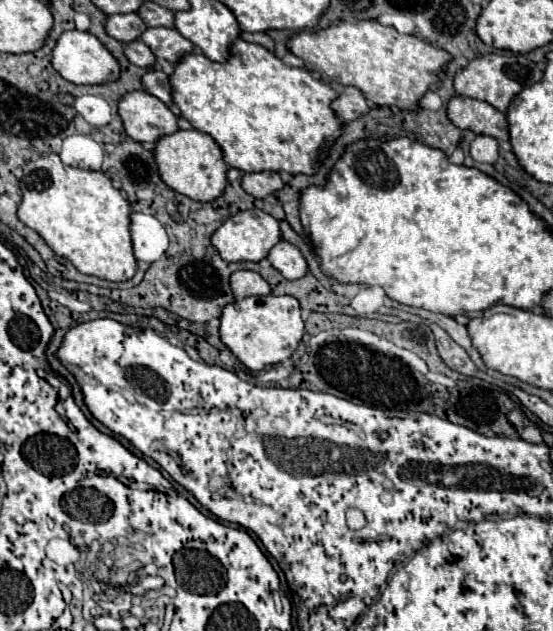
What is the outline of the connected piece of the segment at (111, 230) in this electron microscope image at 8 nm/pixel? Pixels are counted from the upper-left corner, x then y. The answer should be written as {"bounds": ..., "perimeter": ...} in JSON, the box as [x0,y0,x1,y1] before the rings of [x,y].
{"bounds":[17,155,137,281],"perimeter":[[[49,155],[29,161],[23,167],[23,177],[19,181],[19,187],[23,197],[17,211],[19,219],[27,227],[35,229],[59,257],[71,261],[81,273],[95,275],[107,281],[127,281],[135,275],[137,259],[133,255],[133,243],[129,237],[131,203],[125,199],[125,195],[119,189],[113,187],[111,179],[105,173],[71,167],[61,163],[59,155]]]}

